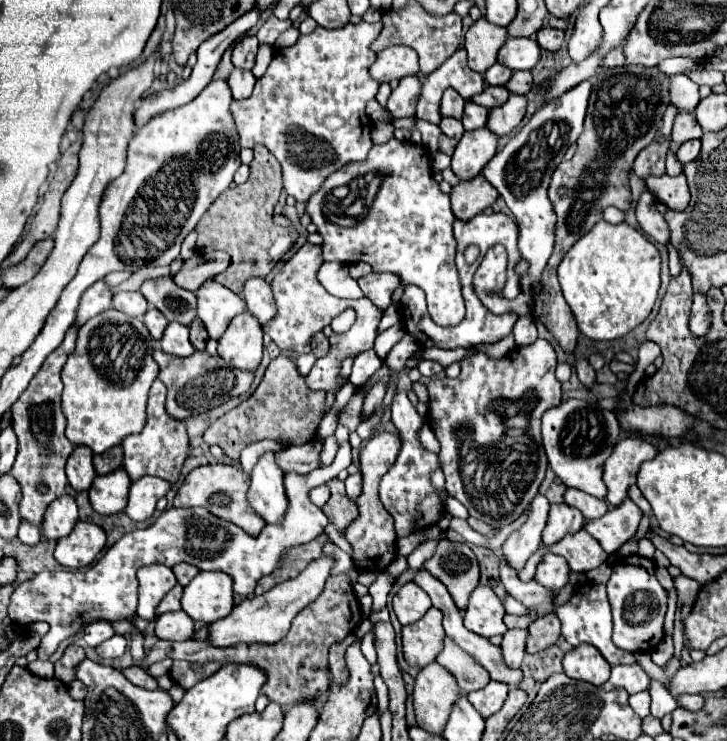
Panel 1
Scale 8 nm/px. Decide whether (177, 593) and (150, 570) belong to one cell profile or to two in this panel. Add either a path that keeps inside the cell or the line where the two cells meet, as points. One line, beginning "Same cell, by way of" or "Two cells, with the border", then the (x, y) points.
Two cells, with the border (158, 616), (156, 612), (159, 603), (161, 603), (161, 601), (171, 592), (171, 589), (174, 589), (175, 585), (178, 584)

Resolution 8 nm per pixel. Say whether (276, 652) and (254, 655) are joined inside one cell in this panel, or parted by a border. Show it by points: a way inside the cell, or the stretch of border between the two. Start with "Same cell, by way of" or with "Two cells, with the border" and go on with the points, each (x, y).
Same cell, by way of (264, 649)

